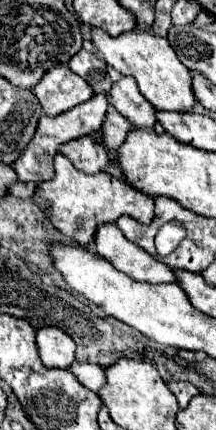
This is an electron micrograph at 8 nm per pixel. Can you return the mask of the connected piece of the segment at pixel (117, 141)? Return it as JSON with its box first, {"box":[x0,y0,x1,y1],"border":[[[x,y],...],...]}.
{"box":[101,105,131,149],"border":[[[109,105],[109,115],[101,127],[101,133],[105,135],[105,145],[109,149],[117,149],[125,141],[129,129],[131,129],[129,119],[123,117],[113,105]]]}

